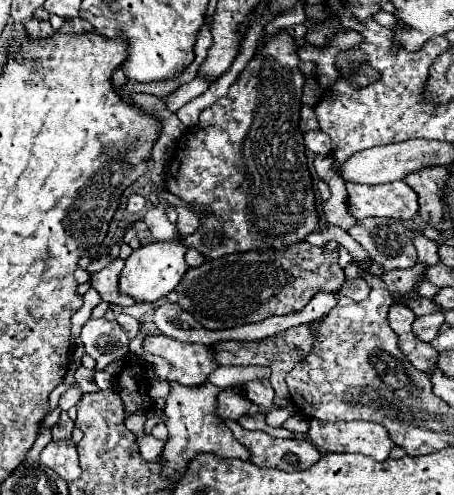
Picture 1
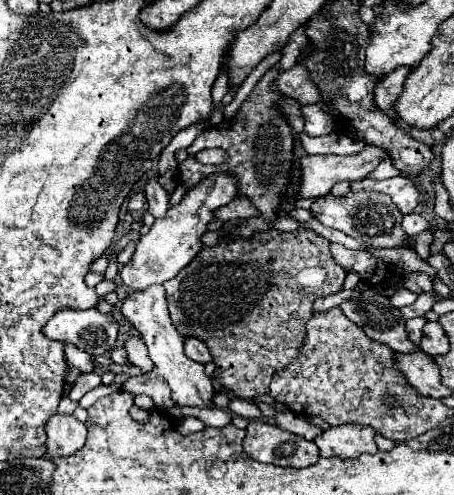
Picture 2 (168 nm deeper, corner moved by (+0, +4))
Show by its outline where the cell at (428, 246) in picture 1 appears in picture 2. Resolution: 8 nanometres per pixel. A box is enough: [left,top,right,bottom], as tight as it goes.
[403,213,431,239]

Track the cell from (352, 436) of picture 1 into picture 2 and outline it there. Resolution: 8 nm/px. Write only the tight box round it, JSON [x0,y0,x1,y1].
[315,423,375,459]

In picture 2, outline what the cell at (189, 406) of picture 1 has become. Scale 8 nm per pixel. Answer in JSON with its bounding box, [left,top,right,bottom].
[121,287,213,409]

